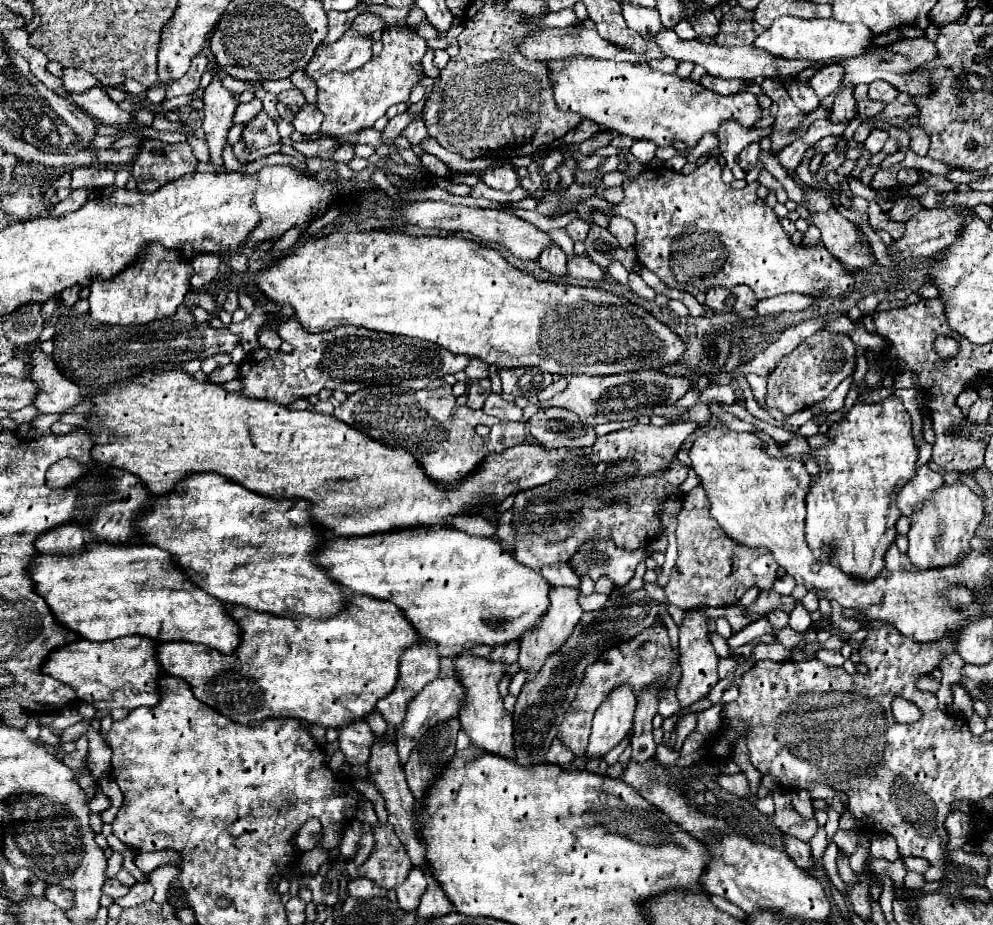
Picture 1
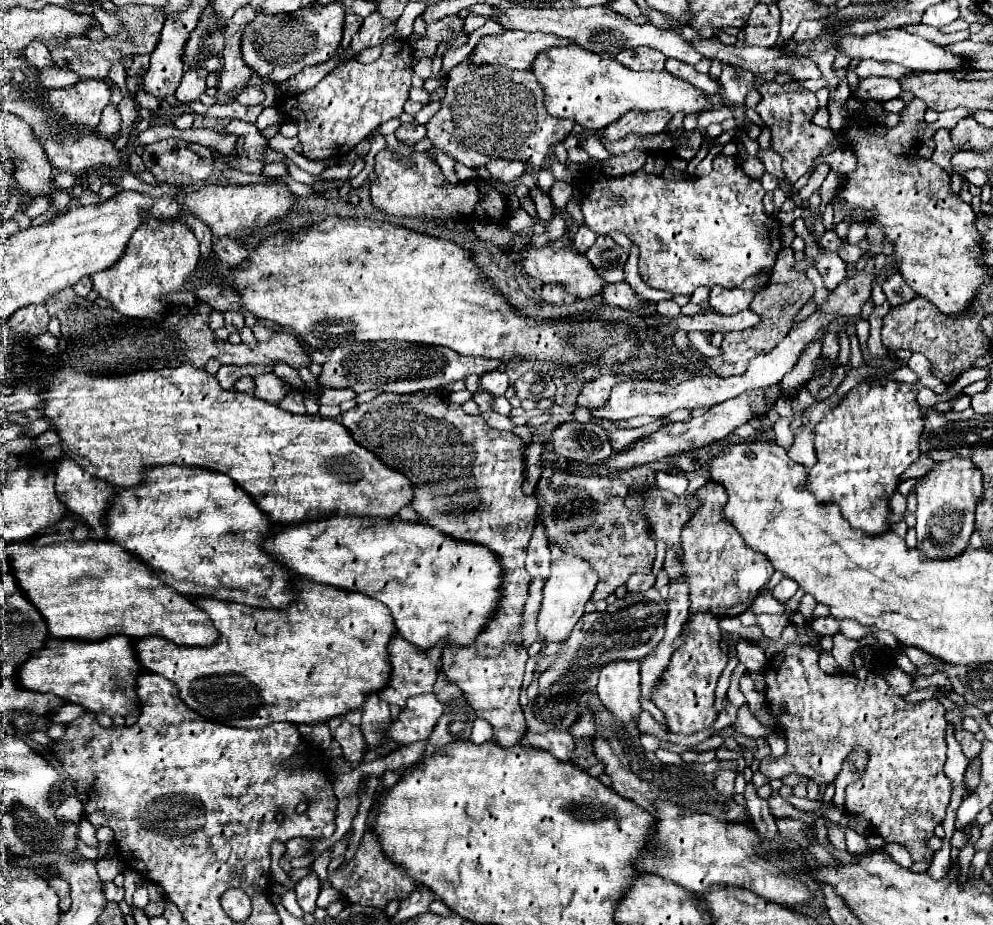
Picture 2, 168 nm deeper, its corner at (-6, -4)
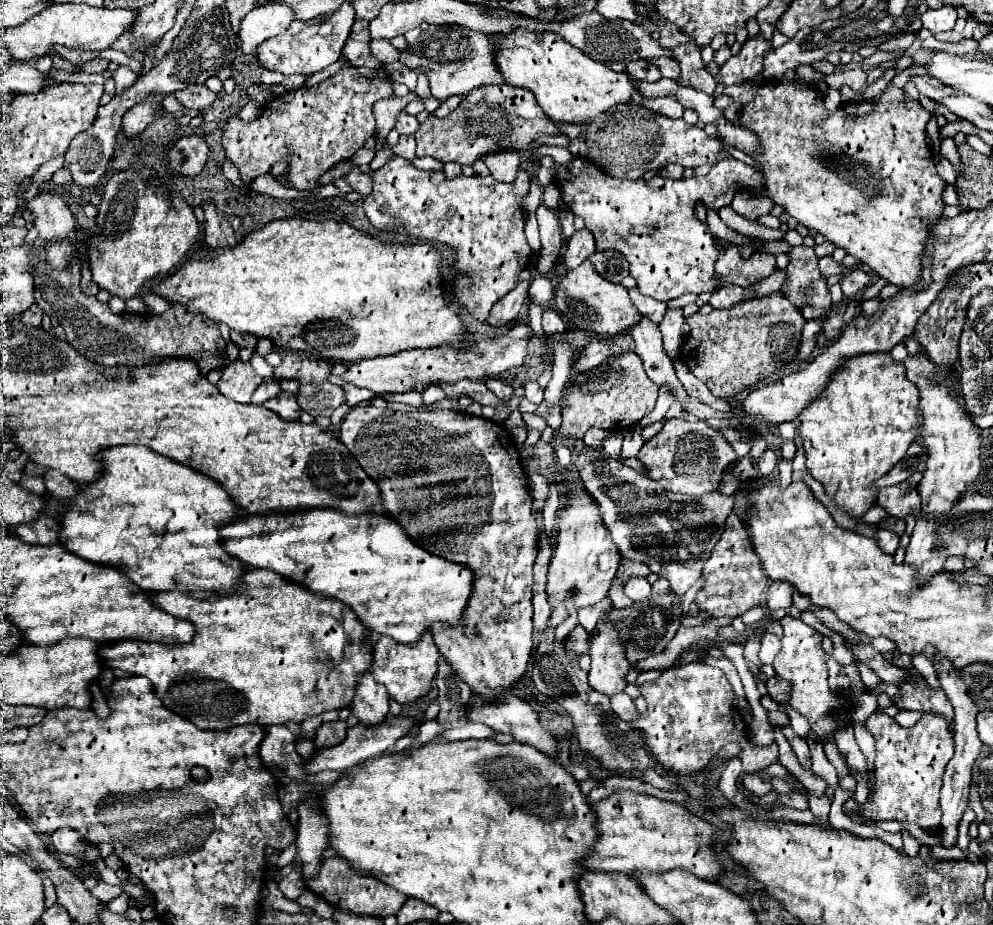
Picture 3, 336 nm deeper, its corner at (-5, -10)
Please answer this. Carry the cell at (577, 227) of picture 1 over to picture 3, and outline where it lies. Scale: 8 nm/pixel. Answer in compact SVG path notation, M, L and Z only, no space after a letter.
M584 228L580 232L574 232L568 242L566 242L566 252L564 252L564 264L568 270L578 268L590 254L596 252L594 236Z

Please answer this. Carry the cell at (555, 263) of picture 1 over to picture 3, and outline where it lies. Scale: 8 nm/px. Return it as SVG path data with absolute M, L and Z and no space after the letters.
M546 310L542 314L542 328L546 336L554 336L554 334L562 334L566 330L566 324L554 310Z

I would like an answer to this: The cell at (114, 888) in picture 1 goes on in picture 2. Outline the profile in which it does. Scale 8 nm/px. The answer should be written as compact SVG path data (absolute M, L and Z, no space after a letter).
M105 882L103 884L103 890L105 890L105 896L107 896L109 902L121 902L123 896L125 896L125 888L115 886L113 882Z

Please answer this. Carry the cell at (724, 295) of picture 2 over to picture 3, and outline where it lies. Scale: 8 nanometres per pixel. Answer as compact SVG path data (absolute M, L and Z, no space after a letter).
M726 282L726 286L718 286L718 290L714 290L714 294L708 300L708 304L712 308L732 308L738 302L744 300L744 296L746 296L748 290L750 288L740 288L740 286L734 286L734 284Z

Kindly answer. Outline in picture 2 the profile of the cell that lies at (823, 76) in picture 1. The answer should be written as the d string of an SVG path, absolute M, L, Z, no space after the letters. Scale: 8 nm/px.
M861 60L853 72L859 76L859 78L867 78L867 76L889 76L889 78L895 78L899 80L903 74L911 72L911 70L905 70L903 66L897 66L897 64L891 64L891 62L879 62L879 60Z

